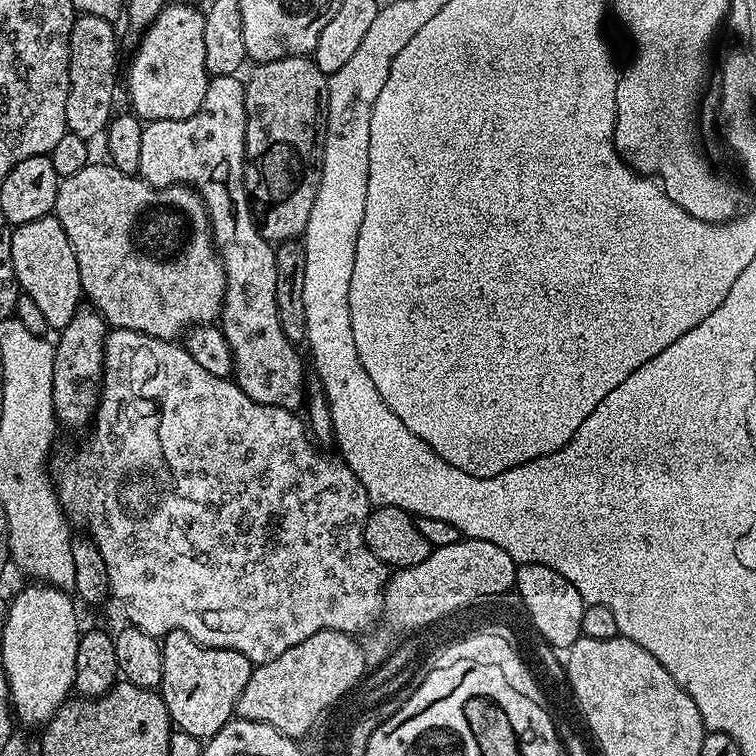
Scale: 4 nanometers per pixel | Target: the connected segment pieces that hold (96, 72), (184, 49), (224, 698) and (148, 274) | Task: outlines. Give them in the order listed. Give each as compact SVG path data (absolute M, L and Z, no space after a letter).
M77 15L72 21L70 42L68 43L68 69L70 70L70 90L66 98L66 122L69 132L78 134L78 138L91 141L105 131L108 121L114 115L112 103L116 100L116 32L113 21L97 16Z
M168 3L154 18L152 25L139 37L140 45L128 64L128 100L131 111L141 121L181 120L190 118L197 112L206 98L206 86L209 82L206 70L206 45L204 38L204 12L191 8L188 4Z
M182 630L166 633L160 649L162 682L158 691L164 697L173 725L202 742L207 741L233 719L236 703L242 690L246 690L246 682L250 682L254 665L238 650L207 648Z
M89 162L85 168L78 170L78 174L63 177L54 209L56 221L62 226L62 230L66 230L66 238L74 250L74 258L78 262L80 275L80 291L86 297L87 303L99 312L109 329L134 330L159 340L175 341L183 337L188 329L195 328L197 324L213 323L224 306L226 278L224 277L224 264L220 260L220 253L217 252L212 239L212 223L208 221L208 207L205 206L204 199L192 188L183 184L171 184L168 188L155 188L139 175L118 170L110 162L103 163Z

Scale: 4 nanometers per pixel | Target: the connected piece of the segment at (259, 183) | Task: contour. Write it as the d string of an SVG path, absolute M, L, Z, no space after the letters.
M287 56L274 62L266 62L255 69L257 72L252 77L247 77L244 85L246 98L246 142L244 143L244 186L248 189L252 215L261 234L267 238L268 243L275 246L284 240L294 240L303 237L306 222L310 218L310 210L314 206L314 198L318 194L320 185L320 167L324 165L324 149L322 147L322 129L328 122L328 76L318 70L315 59L308 56Z

